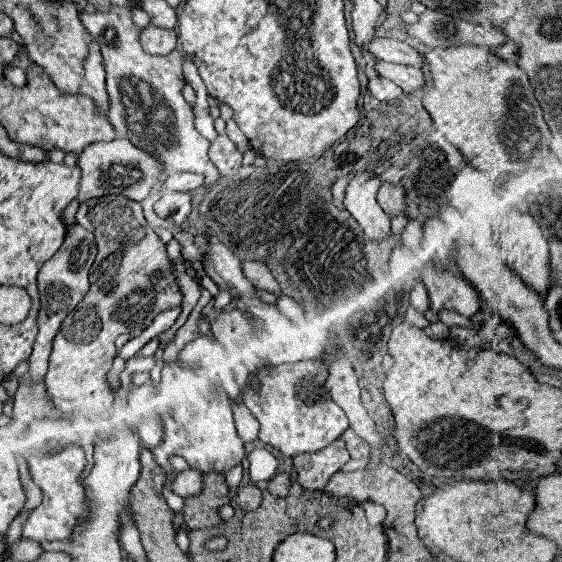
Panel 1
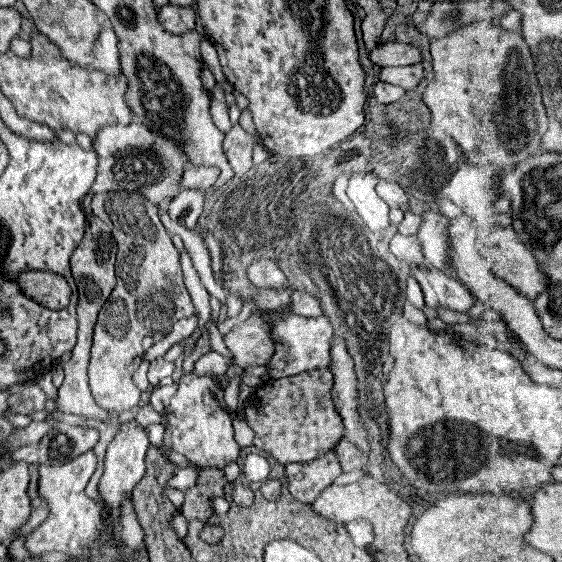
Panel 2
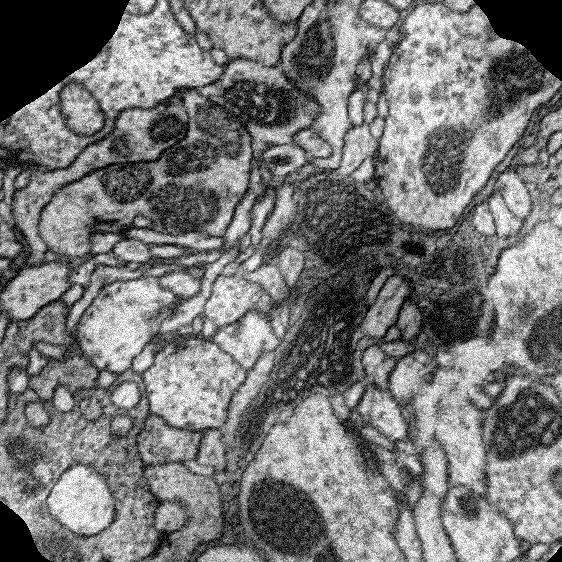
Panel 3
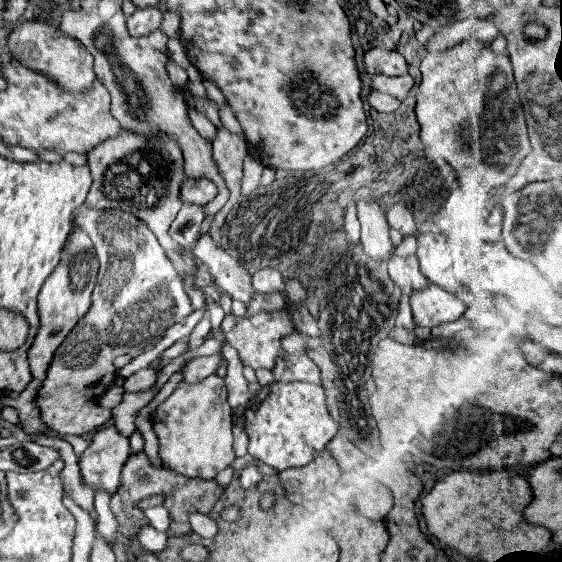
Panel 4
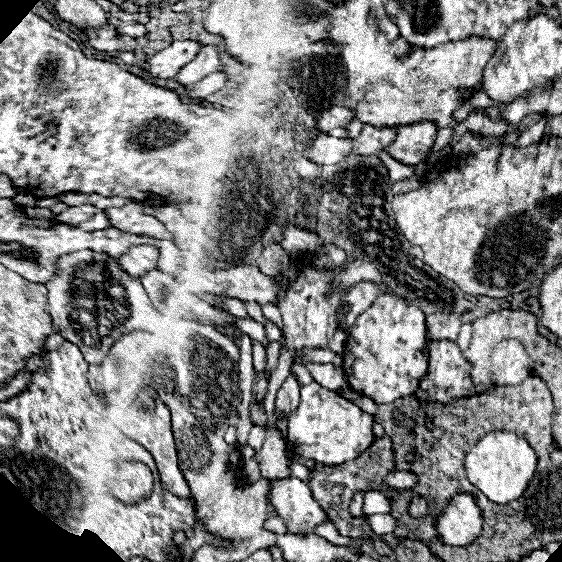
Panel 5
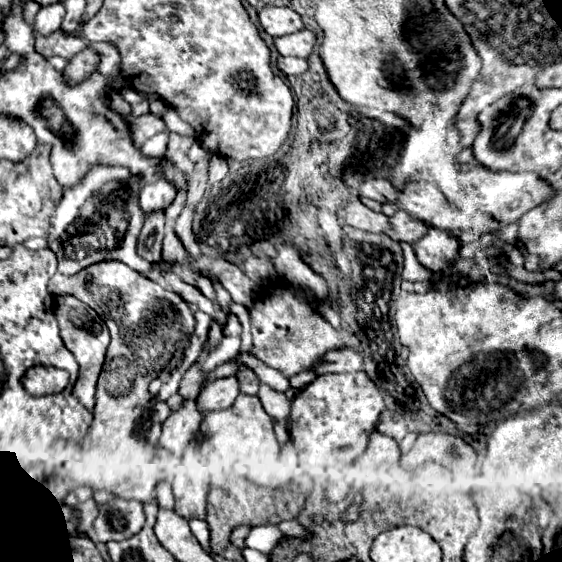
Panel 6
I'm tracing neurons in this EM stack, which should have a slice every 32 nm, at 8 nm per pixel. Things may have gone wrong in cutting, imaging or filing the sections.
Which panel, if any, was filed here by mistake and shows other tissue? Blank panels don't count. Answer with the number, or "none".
none

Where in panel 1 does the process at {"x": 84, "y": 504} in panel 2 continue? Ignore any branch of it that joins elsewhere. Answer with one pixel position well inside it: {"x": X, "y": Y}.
{"x": 58, "y": 476}

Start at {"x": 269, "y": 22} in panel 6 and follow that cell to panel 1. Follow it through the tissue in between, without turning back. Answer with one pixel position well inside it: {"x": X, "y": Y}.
{"x": 390, "y": 50}

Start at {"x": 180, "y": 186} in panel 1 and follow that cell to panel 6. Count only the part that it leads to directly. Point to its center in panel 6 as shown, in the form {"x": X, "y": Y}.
{"x": 156, "y": 197}

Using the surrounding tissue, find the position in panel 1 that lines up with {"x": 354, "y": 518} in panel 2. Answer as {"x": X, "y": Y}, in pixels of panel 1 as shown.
{"x": 366, "y": 497}

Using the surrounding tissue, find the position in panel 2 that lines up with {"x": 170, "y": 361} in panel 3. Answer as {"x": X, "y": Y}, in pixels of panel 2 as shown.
{"x": 262, "y": 419}

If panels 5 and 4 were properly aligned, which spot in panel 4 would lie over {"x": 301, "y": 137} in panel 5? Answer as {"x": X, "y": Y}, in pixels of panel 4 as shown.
{"x": 373, "y": 209}

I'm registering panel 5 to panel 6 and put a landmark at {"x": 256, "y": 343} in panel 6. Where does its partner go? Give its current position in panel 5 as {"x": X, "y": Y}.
{"x": 291, "y": 332}

